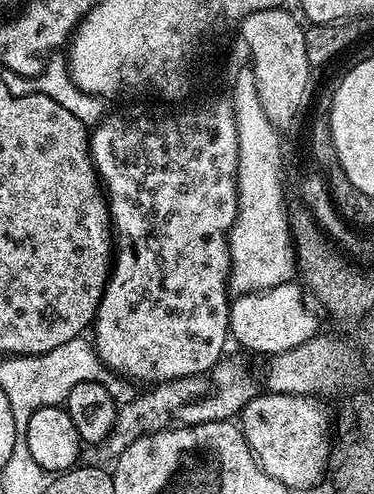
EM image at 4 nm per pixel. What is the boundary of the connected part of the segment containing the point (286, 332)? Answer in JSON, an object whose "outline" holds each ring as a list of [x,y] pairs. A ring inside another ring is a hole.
{"outline":[[[298,282],[281,284],[278,289],[239,295],[233,303],[230,330],[233,339],[243,347],[249,347],[253,351],[261,351],[265,357],[279,355],[285,351],[288,345],[304,344],[309,338],[307,322],[311,315],[303,308],[303,299],[299,296]]]}

